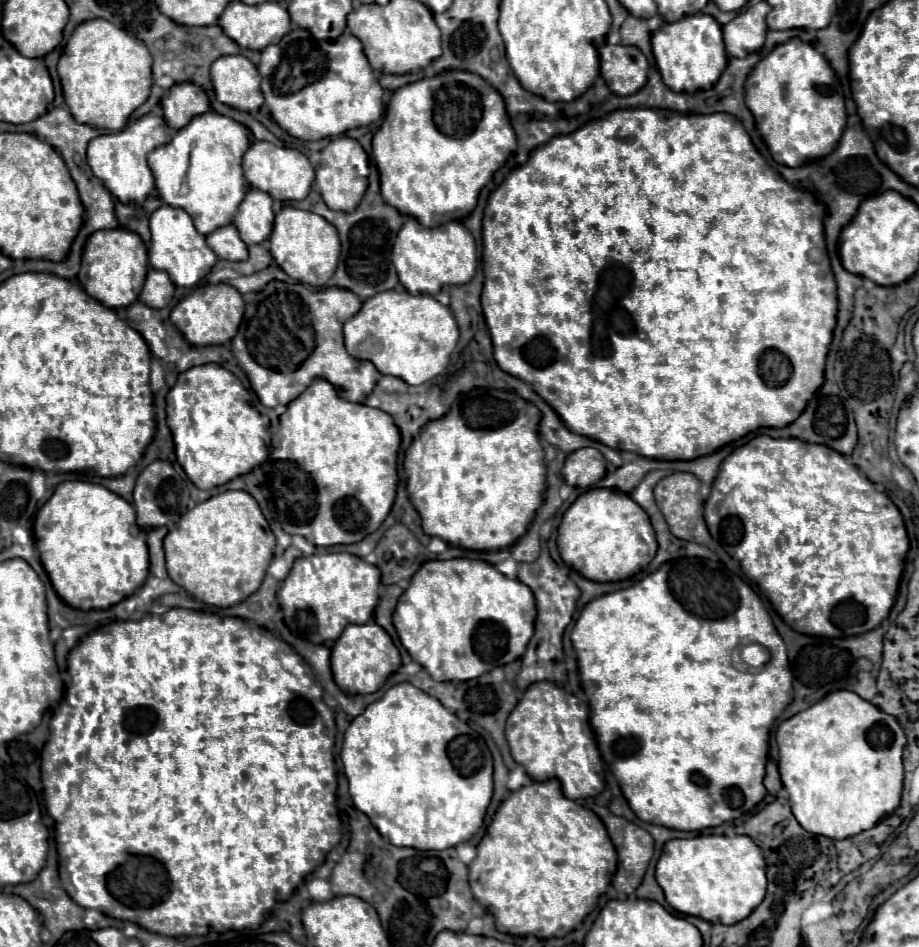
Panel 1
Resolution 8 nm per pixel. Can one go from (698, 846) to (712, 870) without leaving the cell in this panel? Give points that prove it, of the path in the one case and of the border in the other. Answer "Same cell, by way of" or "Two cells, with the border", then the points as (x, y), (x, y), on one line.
Same cell, by way of (708, 856)

